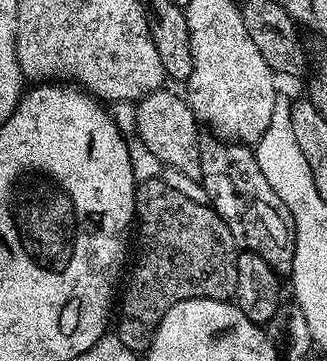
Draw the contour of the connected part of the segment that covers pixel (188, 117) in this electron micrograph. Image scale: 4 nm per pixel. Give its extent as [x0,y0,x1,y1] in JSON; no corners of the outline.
[135,89,201,181]

